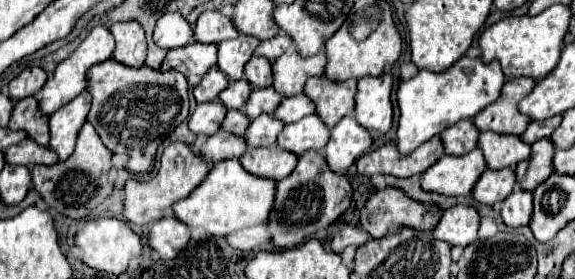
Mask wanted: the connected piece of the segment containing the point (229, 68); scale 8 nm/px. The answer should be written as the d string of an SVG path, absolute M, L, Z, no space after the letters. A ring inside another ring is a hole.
M237 35L231 41L219 43L219 61L217 67L231 79L243 79L243 67L247 59L251 59L255 47L259 45L259 39L251 39L249 35Z

